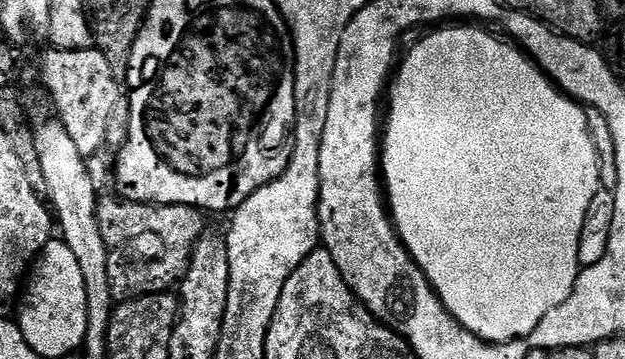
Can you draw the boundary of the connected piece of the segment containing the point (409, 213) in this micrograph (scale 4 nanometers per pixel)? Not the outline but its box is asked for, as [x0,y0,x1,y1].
[379,25,601,342]

